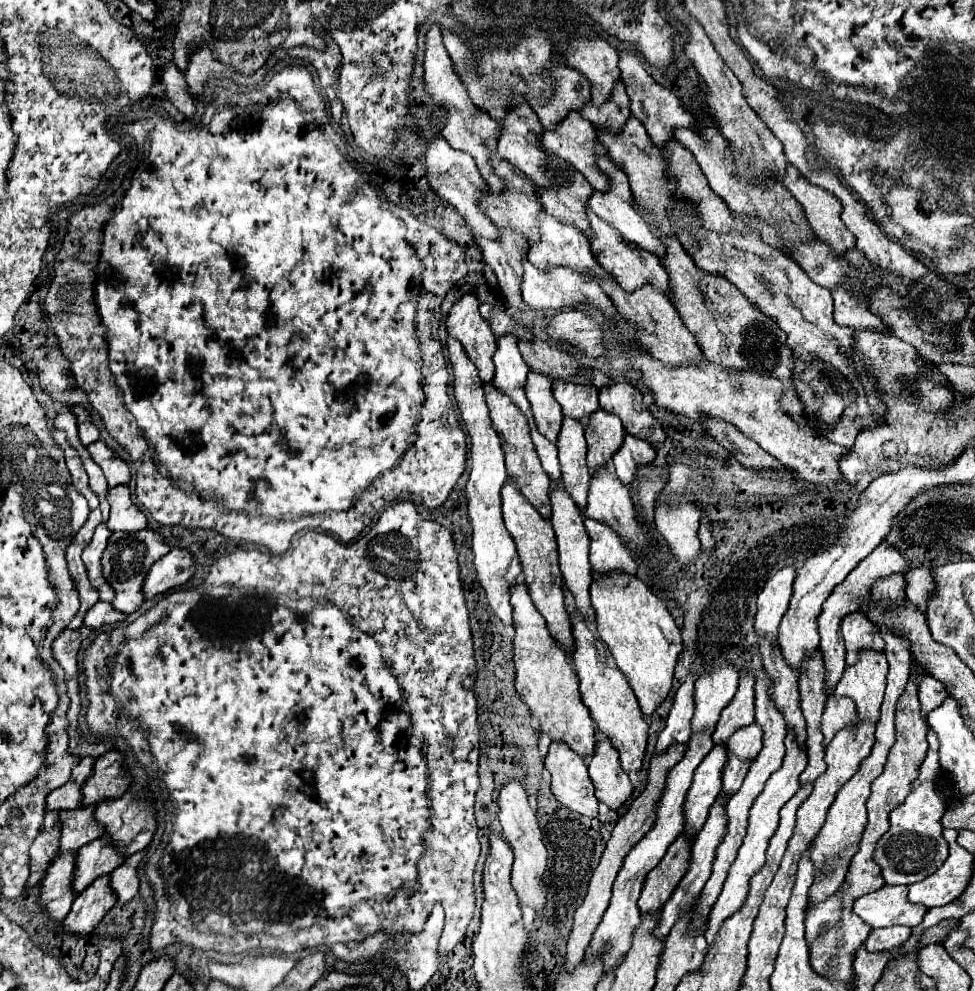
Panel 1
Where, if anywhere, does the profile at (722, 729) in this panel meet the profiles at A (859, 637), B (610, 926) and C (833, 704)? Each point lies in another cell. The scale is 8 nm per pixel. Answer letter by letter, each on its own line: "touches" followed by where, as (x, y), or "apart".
A: apart
B: touches (711, 737)
C: apart

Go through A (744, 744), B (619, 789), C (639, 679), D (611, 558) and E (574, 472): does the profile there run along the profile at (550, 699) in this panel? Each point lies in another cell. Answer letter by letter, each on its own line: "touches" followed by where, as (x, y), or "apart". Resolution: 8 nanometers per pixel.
A: apart
B: touches (595, 748)
C: apart
D: apart
E: apart

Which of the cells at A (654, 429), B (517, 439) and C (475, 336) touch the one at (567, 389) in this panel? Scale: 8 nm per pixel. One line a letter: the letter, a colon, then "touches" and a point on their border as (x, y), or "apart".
A: touches (598, 399)
B: apart
C: apart

